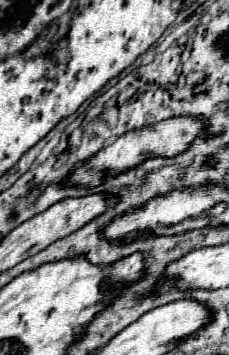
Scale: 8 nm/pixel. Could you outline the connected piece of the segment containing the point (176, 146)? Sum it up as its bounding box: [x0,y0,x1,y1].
[68,116,202,186]

